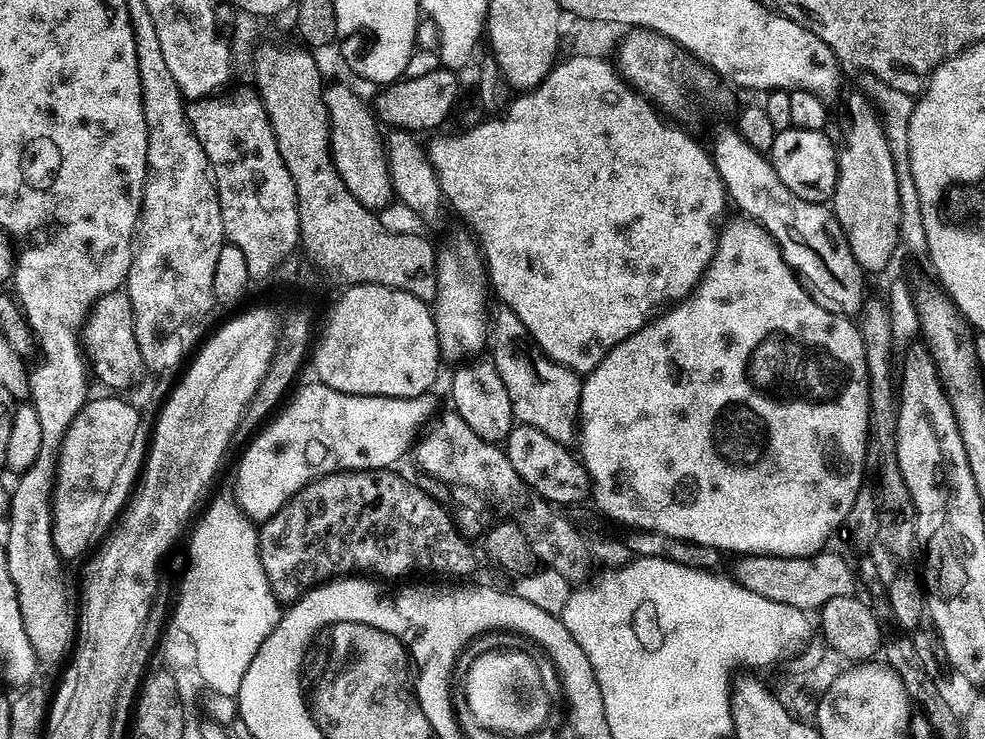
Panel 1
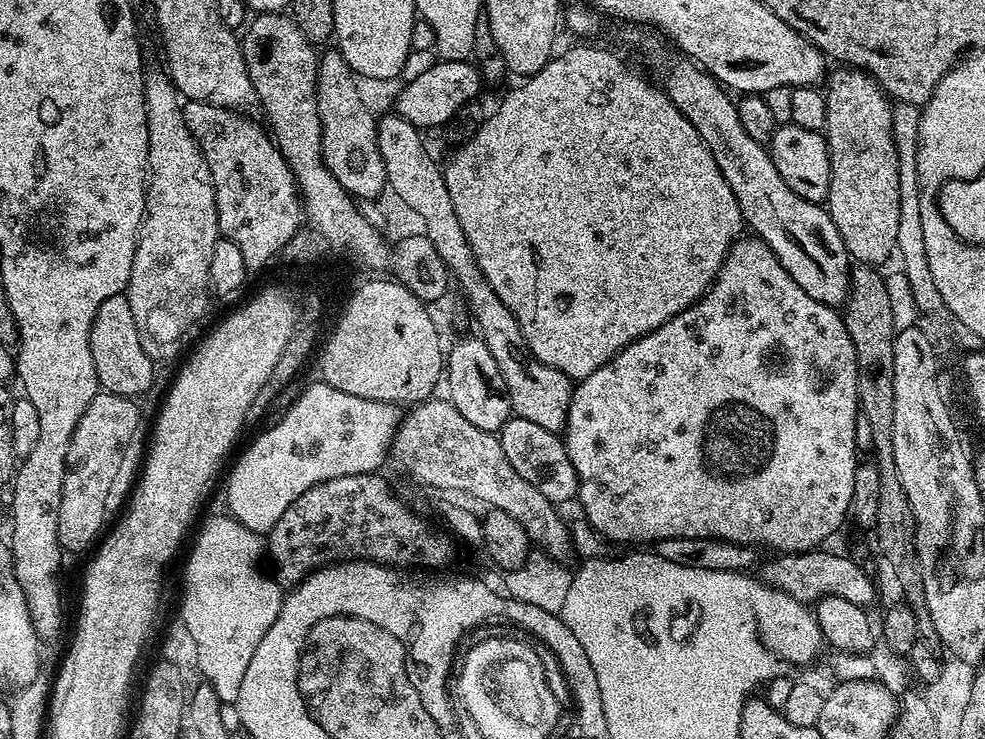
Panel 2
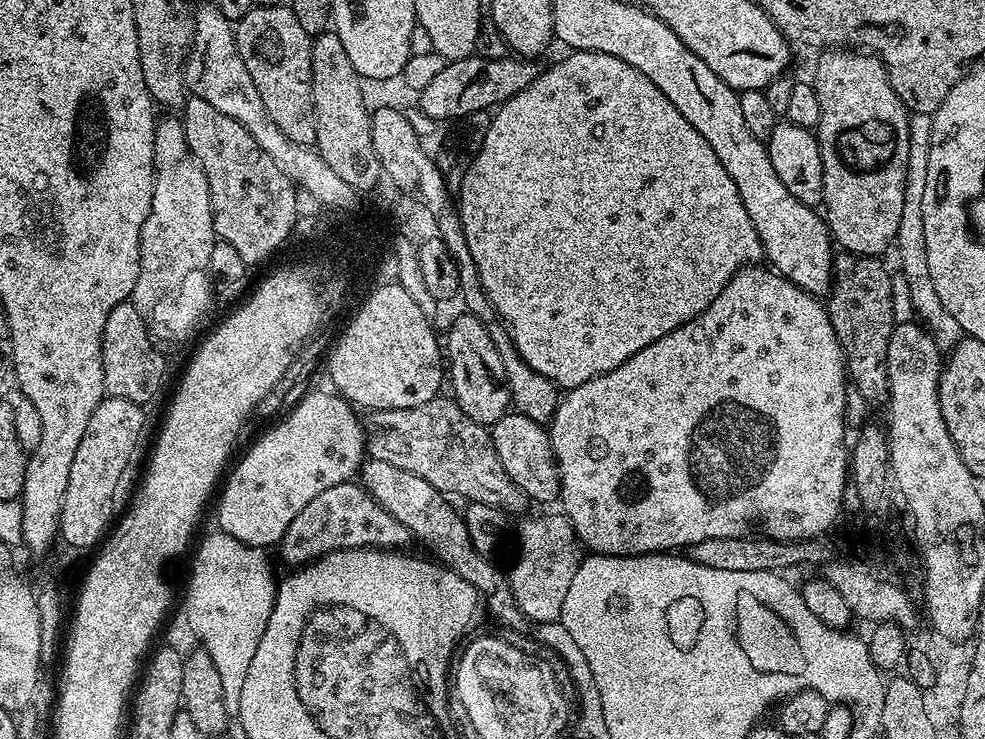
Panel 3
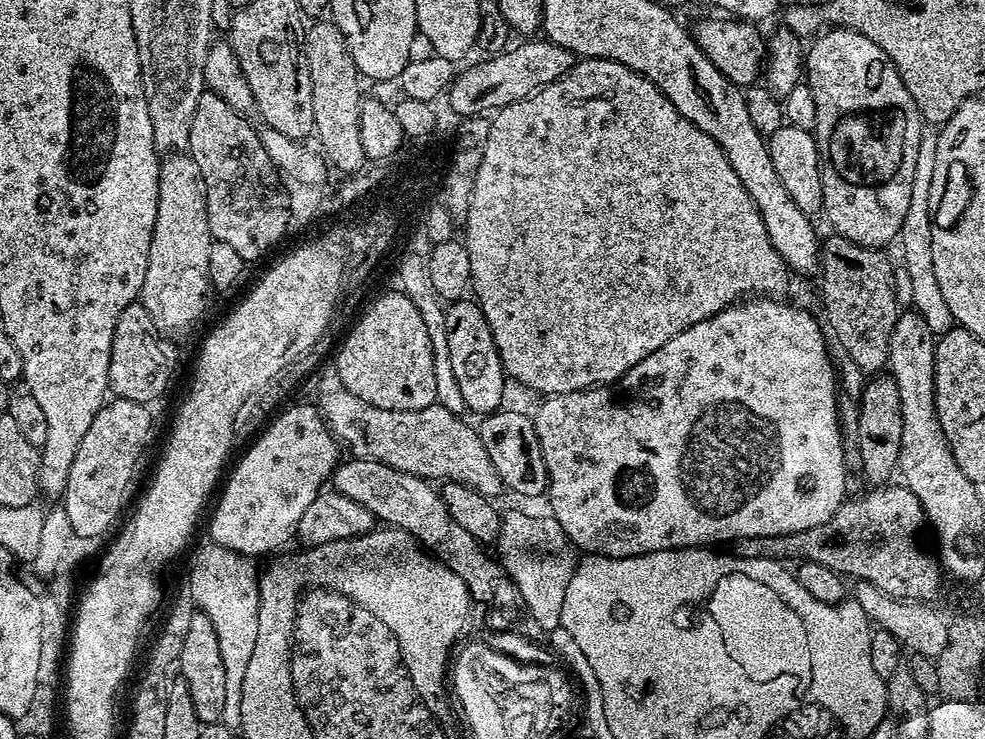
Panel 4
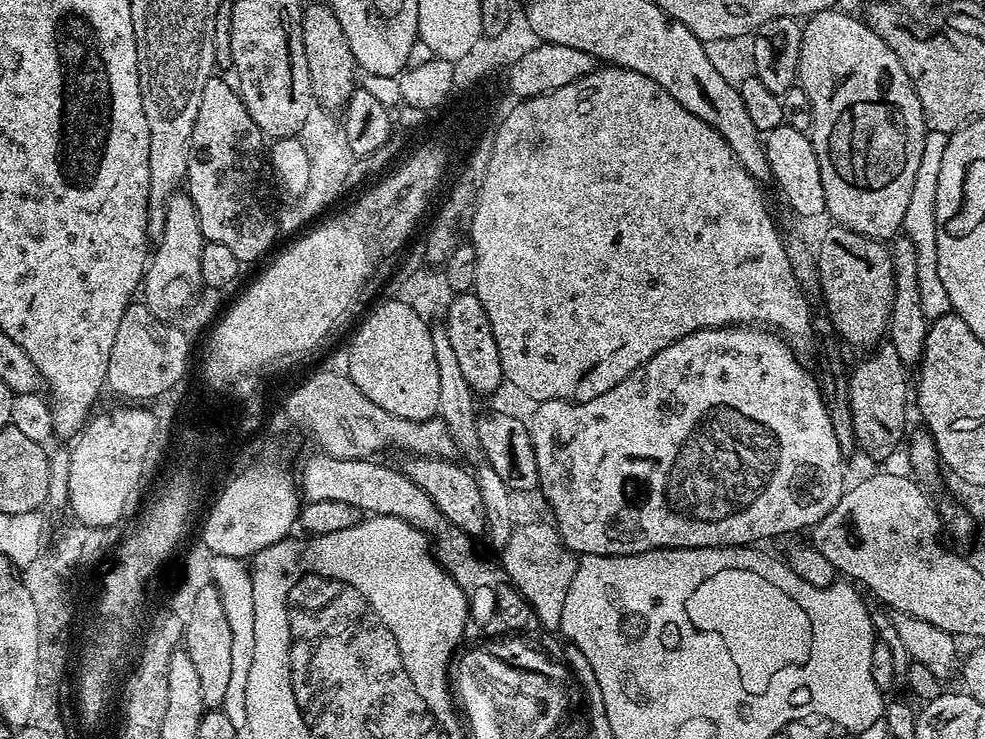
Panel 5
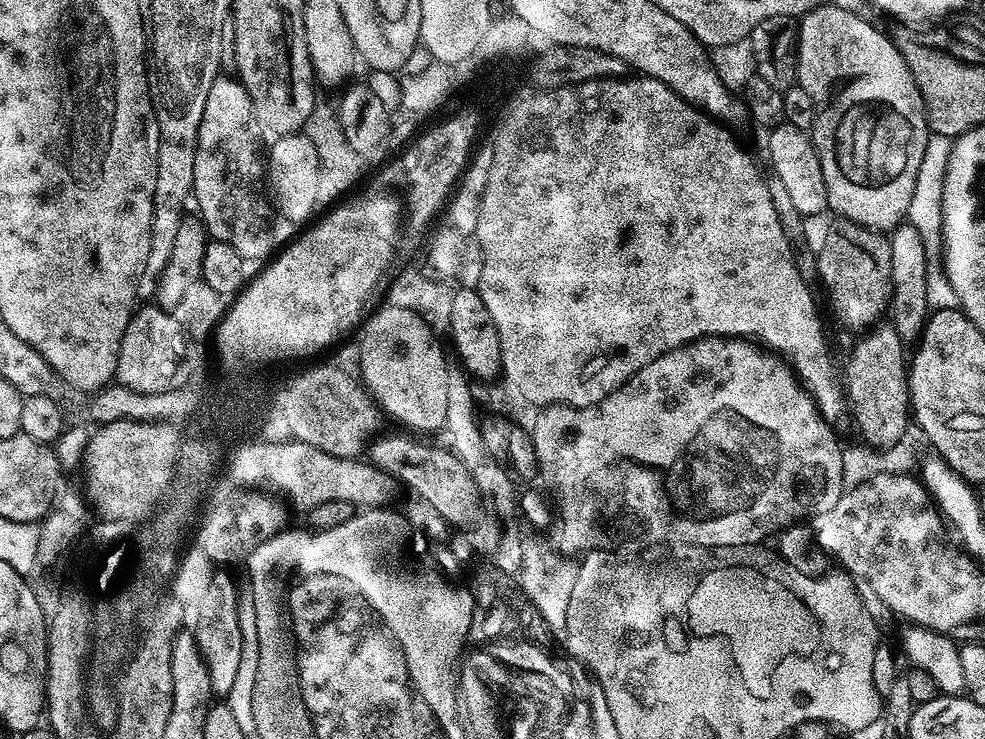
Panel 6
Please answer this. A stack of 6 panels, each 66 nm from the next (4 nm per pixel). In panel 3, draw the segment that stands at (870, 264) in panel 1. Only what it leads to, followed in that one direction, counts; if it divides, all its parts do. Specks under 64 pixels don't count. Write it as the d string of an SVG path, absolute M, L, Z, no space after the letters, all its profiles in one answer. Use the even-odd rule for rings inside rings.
M828 50L816 64L816 80L814 87L818 94L818 106L822 106L822 118L815 128L816 139L820 141L820 153L822 154L822 186L824 187L824 202L822 205L823 215L832 239L843 251L853 252L859 256L883 257L884 251L891 249L896 242L898 234L898 222L902 222L902 202L906 194L906 166L908 165L908 155L910 154L910 109L903 104L894 90L890 86L888 72L884 69L884 64L879 56L869 54L864 50Z

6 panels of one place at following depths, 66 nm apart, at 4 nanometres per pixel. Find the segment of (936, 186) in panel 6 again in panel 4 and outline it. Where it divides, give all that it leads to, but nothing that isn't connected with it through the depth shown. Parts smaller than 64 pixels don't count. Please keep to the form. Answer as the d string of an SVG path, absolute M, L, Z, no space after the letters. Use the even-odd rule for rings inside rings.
M925 123L920 129L918 142L918 159L914 166L914 190L910 190L910 207L906 210L906 218L902 218L898 245L904 255L902 264L910 274L913 302L911 307L930 326L934 334L943 334L954 327L950 314L950 306L946 306L946 298L942 298L942 289L938 286L938 278L934 274L934 246L932 245L932 207L930 206L930 186L934 182L934 158L938 154L937 125Z

